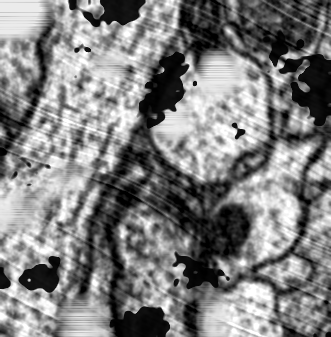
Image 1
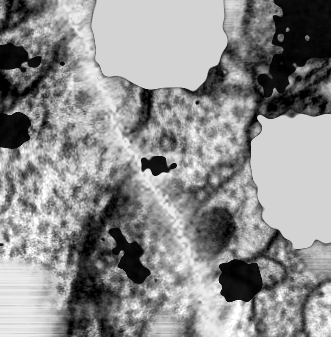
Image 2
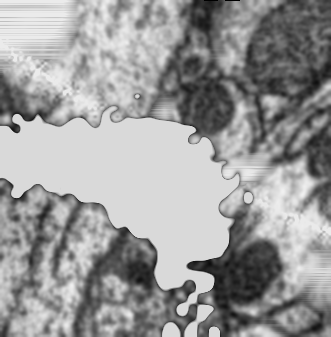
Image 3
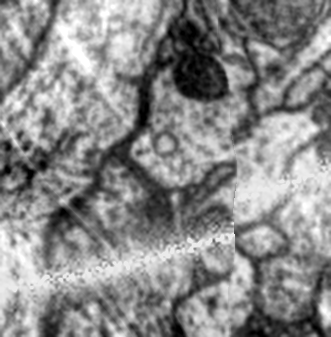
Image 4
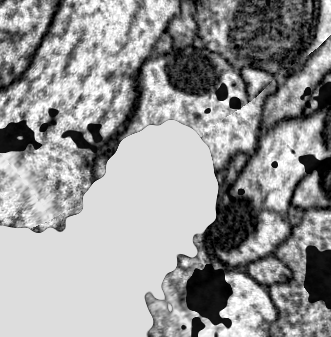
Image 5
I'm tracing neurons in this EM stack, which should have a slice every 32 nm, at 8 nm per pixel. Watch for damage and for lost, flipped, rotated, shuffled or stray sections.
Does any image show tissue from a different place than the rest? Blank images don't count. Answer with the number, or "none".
none

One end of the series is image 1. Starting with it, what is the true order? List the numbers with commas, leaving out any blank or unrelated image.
1, 2, 4, 3, 5

